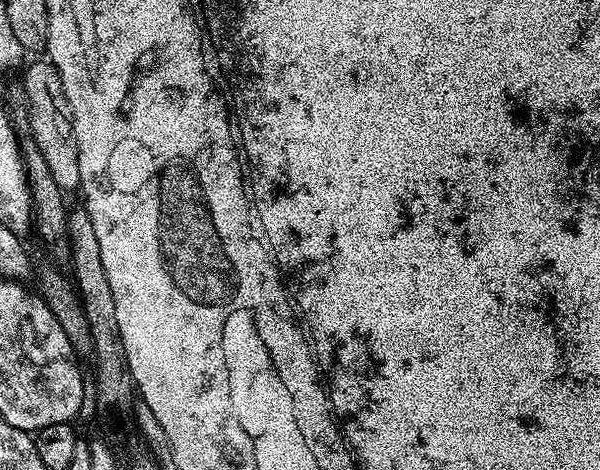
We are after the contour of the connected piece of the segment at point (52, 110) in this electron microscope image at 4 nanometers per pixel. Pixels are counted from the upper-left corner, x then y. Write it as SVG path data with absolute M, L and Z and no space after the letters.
M48 60L34 62L25 67L26 75L20 78L24 92L28 96L28 116L30 117L30 135L36 140L49 171L56 184L64 192L77 191L82 185L80 180L80 152L76 148L76 136L70 119L68 100L56 68Z

